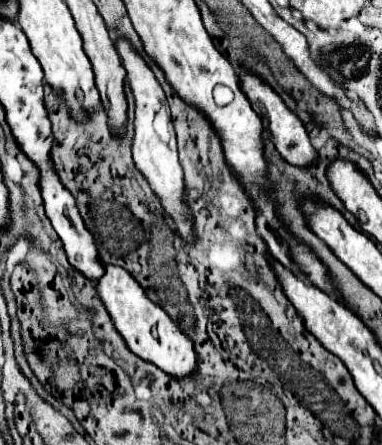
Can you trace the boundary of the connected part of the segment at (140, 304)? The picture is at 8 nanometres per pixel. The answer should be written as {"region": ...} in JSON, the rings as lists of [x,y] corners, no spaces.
{"region":[[[107,265],[107,273],[95,283],[95,287],[115,323],[115,329],[135,355],[157,365],[175,379],[185,379],[197,373],[197,351],[193,347],[193,339],[179,329],[179,323],[171,319],[165,309],[147,299],[145,291],[125,269]]]}

